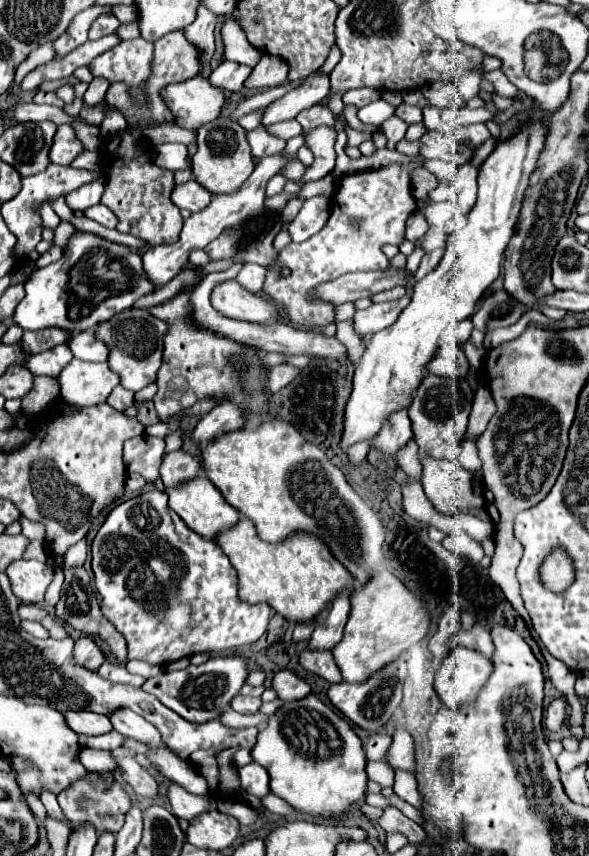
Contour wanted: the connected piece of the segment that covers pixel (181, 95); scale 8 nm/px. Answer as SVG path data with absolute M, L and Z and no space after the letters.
M194 78L182 84L166 86L162 92L166 106L174 112L176 122L186 130L198 130L202 124L216 120L224 106L224 94L208 78Z

